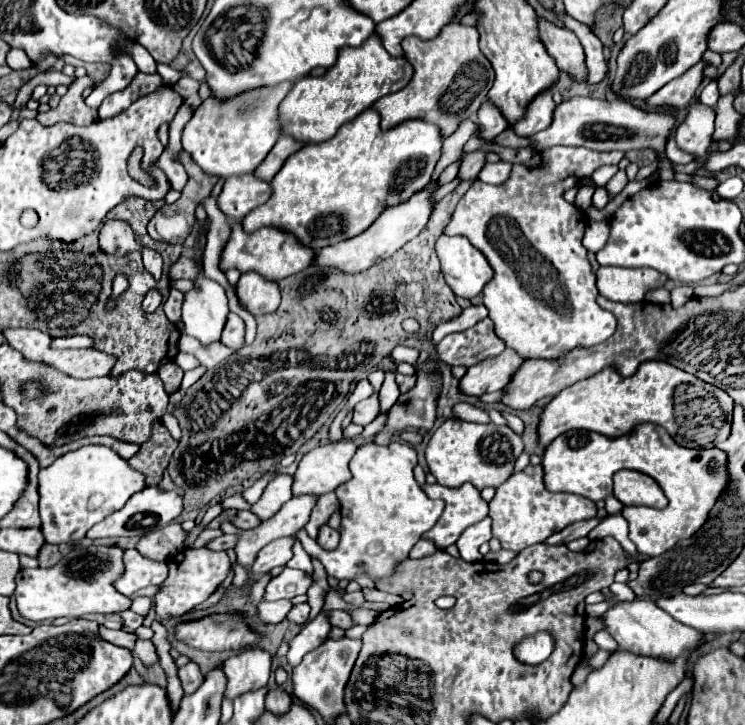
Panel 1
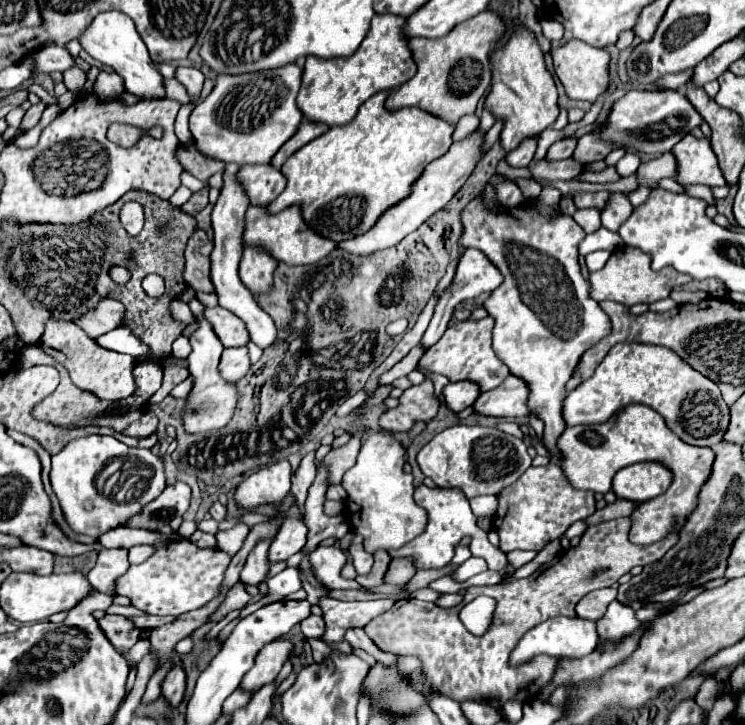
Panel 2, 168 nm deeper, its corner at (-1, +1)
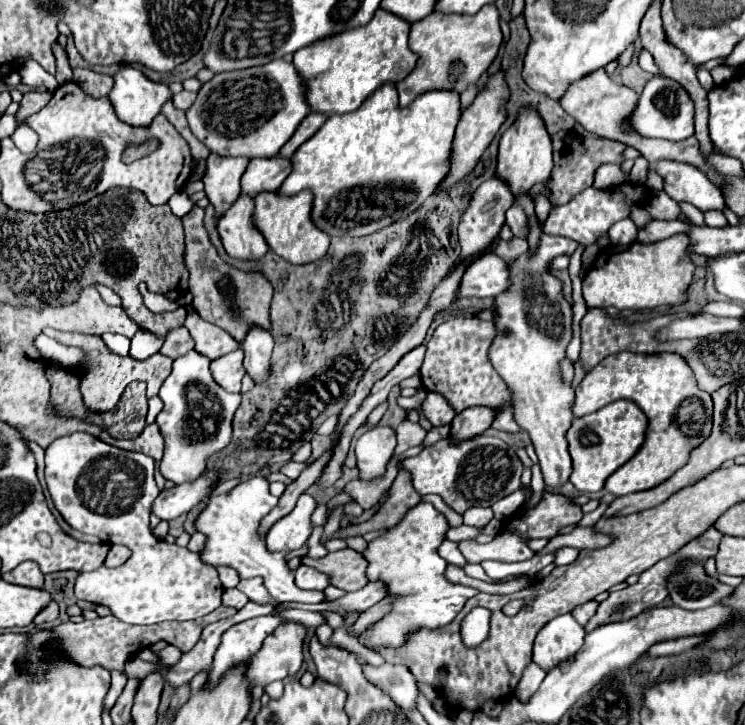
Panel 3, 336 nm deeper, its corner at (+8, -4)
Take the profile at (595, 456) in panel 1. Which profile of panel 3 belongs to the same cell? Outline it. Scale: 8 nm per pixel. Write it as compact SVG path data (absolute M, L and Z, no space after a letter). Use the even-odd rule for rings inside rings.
M616 400L594 414L588 414L584 418L574 418L568 430L570 456L574 460L574 472L570 476L570 482L580 492L602 490L608 476L638 452L638 448L644 442L646 426L648 426L648 420L644 412L632 400Z

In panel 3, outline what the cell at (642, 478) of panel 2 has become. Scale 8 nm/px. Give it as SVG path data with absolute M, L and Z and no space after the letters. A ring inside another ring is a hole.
M620 352L606 356L578 384L574 416L592 414L618 398L634 400L642 408L648 418L648 432L640 450L606 480L606 490L616 496L648 490L662 484L680 466L686 464L690 450L710 434L712 398L708 392L700 390L692 368L680 354Z

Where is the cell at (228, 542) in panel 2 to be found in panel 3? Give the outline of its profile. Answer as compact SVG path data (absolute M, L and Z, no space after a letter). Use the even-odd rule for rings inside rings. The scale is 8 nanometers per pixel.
M218 568L218 574L220 574L220 582L224 588L236 588L238 576L236 572L232 572L232 568Z

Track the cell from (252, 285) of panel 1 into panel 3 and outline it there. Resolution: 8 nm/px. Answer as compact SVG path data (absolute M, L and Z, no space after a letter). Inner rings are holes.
M240 194L218 222L218 234L226 252L234 258L262 258L268 244L254 224L254 198Z

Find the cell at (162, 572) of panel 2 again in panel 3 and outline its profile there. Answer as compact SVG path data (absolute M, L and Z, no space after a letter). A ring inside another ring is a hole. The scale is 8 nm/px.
M74 432L70 436L54 440L46 448L46 484L52 494L56 510L62 518L76 530L84 534L94 534L106 542L118 542L132 550L130 560L118 568L101 566L92 572L80 573L76 578L78 600L88 600L94 604L108 606L112 614L128 624L158 624L162 620L196 620L220 606L222 584L218 580L216 568L204 568L200 564L200 554L190 552L180 546L164 544L150 532L150 512L152 502L160 494L154 482L154 460L138 454L118 450L86 432Z

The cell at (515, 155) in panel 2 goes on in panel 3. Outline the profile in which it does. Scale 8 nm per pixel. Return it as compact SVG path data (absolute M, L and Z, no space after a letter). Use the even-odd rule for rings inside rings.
M490 178L476 188L470 206L464 210L458 224L458 240L462 246L462 254L458 260L464 260L466 256L478 256L480 252L484 252L484 248L488 248L488 244L492 244L492 240L496 240L504 226L504 214L512 204L514 196L508 192L508 186L498 178Z

